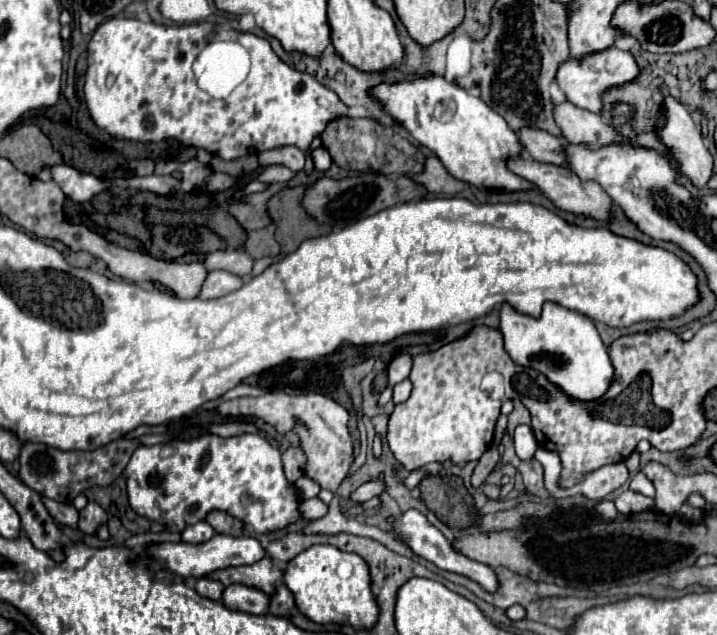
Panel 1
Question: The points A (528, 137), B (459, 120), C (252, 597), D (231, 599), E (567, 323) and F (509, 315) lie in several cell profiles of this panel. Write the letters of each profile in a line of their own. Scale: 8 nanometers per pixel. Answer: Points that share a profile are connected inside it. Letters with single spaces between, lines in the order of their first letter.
A
B
C D
E F

